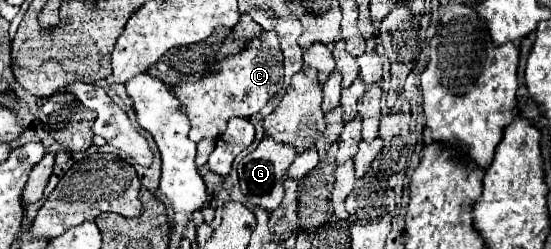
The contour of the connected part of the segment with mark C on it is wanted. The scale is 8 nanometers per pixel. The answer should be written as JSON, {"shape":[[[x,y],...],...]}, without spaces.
{"shape":[[[262,31],[248,43],[246,49],[218,61],[208,77],[202,77],[198,83],[184,83],[172,89],[190,119],[190,139],[198,143],[204,137],[220,137],[226,131],[230,117],[248,119],[256,115],[268,99],[282,89],[282,83],[284,69],[278,35],[276,31]]]}

